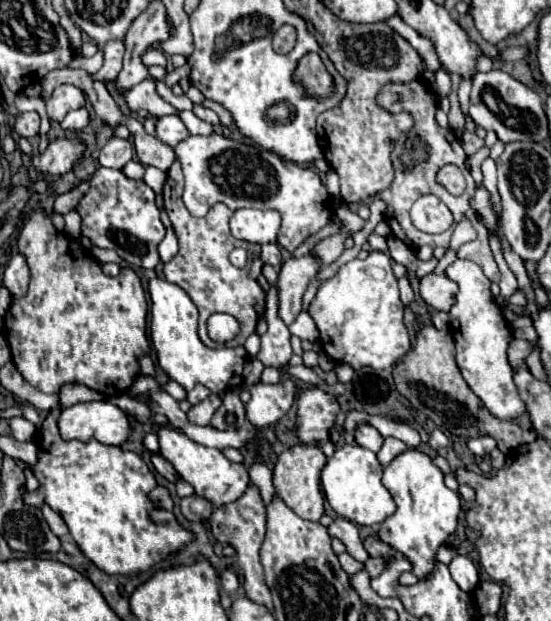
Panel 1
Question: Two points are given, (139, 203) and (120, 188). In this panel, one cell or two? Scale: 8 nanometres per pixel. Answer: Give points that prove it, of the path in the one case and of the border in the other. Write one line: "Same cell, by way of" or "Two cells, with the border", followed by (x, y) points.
Same cell, by way of (137, 203)

